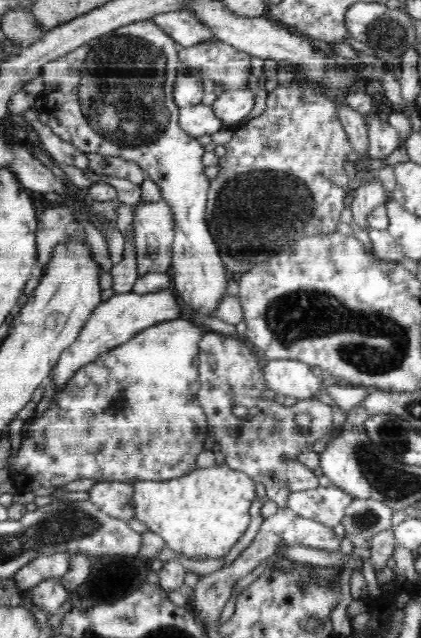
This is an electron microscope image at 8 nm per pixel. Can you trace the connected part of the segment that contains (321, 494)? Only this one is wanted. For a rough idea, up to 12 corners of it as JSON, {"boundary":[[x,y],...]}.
{"boundary":[[336,485],[293,492],[287,506],[333,528],[355,499]]}

